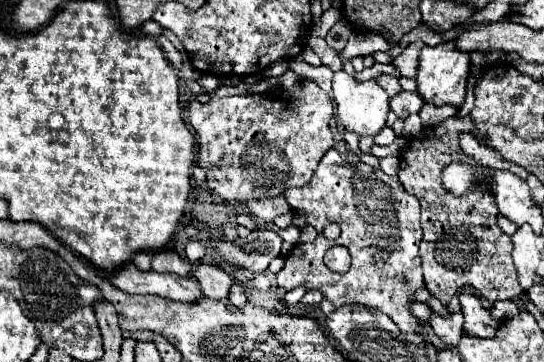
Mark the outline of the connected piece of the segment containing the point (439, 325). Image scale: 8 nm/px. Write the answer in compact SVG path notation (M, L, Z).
M433 311L429 325L433 327L435 335L443 339L447 345L457 345L463 335L463 315L461 313L449 313L447 317L443 317Z

